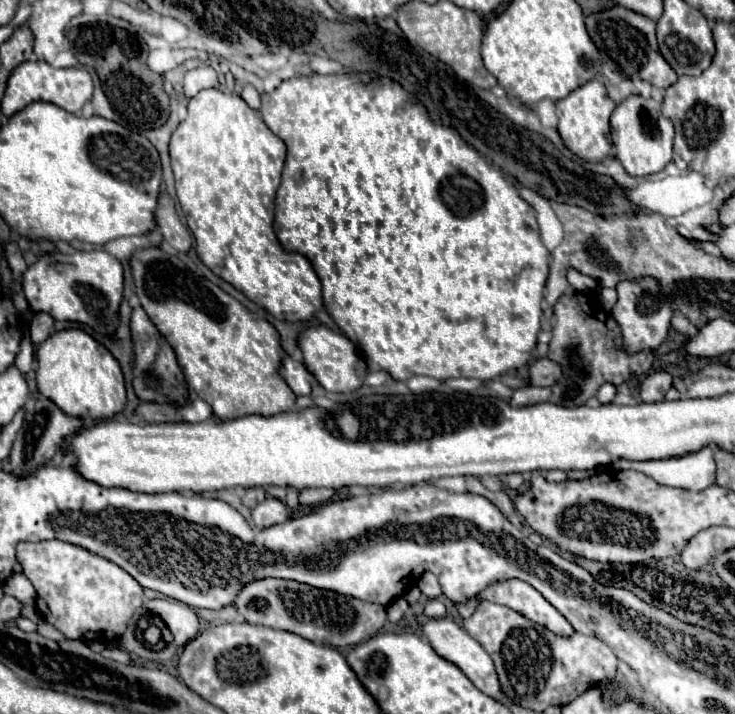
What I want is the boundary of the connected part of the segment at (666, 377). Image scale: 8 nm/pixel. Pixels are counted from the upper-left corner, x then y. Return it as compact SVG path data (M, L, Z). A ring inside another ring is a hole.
M653 371L641 383L641 397L647 403L663 401L663 397L671 385L673 385L673 375L665 373L665 371Z

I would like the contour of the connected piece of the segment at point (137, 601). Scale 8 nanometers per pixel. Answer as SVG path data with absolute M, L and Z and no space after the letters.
M57 539L19 543L17 561L37 591L37 613L67 639L101 643L119 639L143 603L143 587L127 571L79 545Z

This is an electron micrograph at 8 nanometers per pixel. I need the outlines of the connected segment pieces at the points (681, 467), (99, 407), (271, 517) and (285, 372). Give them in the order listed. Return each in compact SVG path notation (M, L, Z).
M709 447L679 457L679 459L661 459L661 461L617 461L611 465L617 471L633 469L653 477L661 485L683 487L689 491L703 491L715 483L715 459Z
M67 329L53 333L45 343L39 345L37 349L37 389L41 395L49 397L63 413L69 413L69 417L81 417L85 421L95 421L95 419L109 419L117 413L121 413L127 405L125 397L125 383L123 383L123 371L115 357L99 345L93 337L89 337L81 329Z
M267 497L263 503L259 503L251 511L251 519L253 519L255 529L267 529L279 523L285 523L289 519L289 509L283 501L275 497Z
M291 357L283 359L283 367L281 367L281 377L289 383L289 387L297 393L297 395L311 395L311 381L313 375L307 371L307 367L299 361L293 361Z

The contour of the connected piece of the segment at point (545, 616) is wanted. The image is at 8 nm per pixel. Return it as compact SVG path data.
M509 579L509 581L495 583L495 585L487 587L485 591L481 591L475 599L471 599L463 605L457 605L457 611L461 613L461 617L469 617L481 599L507 605L507 607L515 609L517 613L525 615L527 619L531 619L539 625L545 625L547 629L551 629L557 635L569 637L575 633L571 623L537 589L533 589L529 583L525 583L521 579Z

